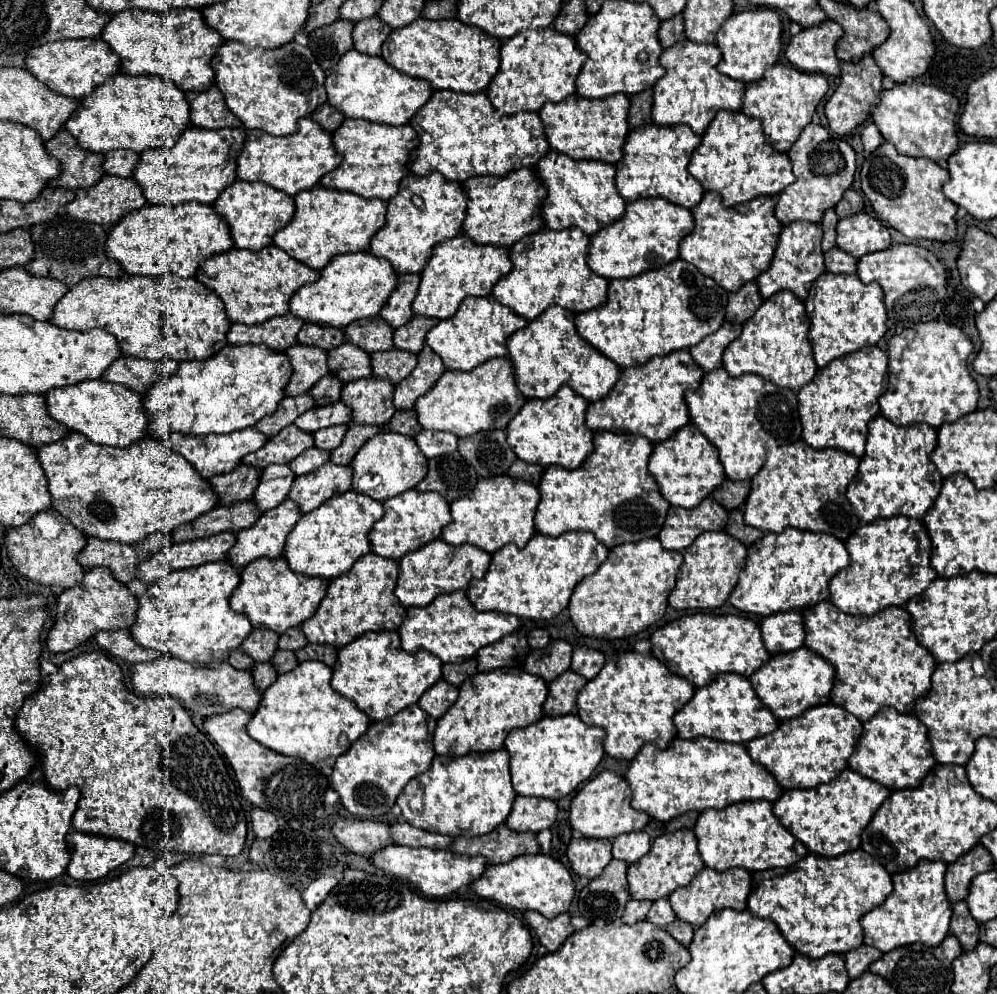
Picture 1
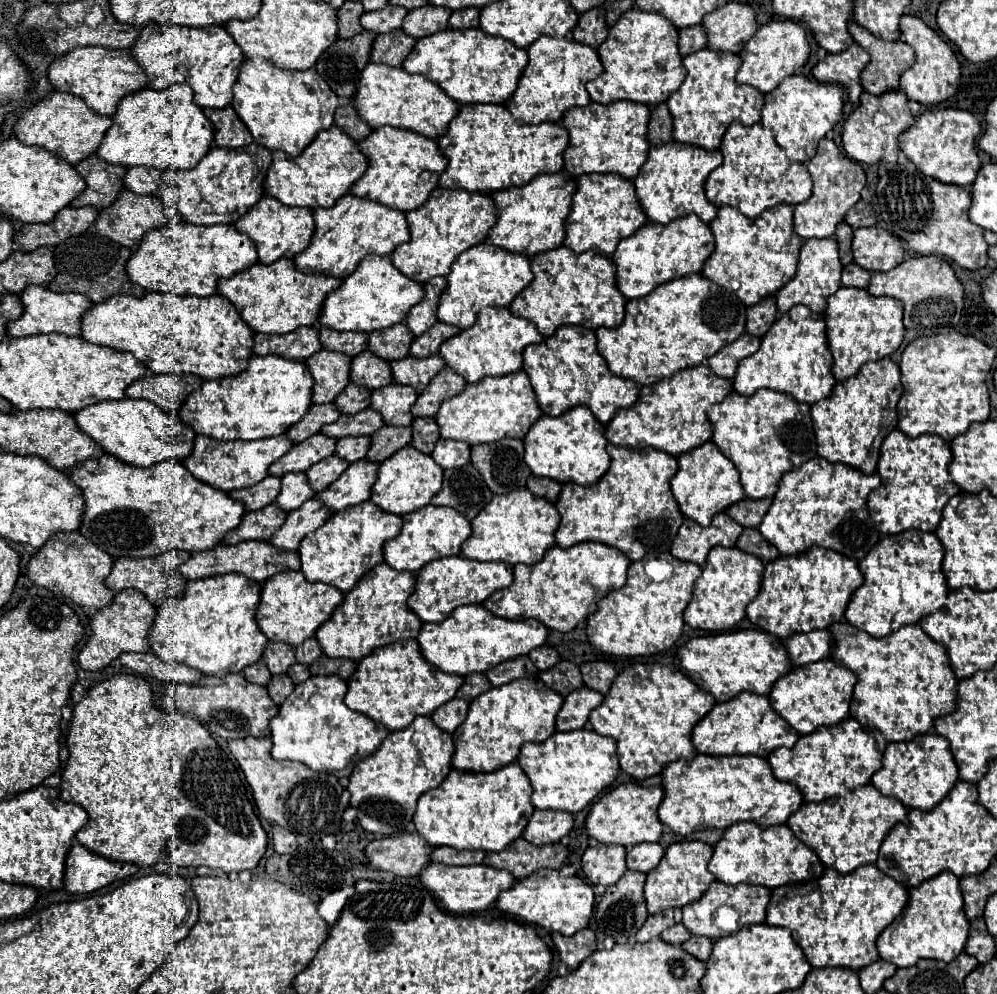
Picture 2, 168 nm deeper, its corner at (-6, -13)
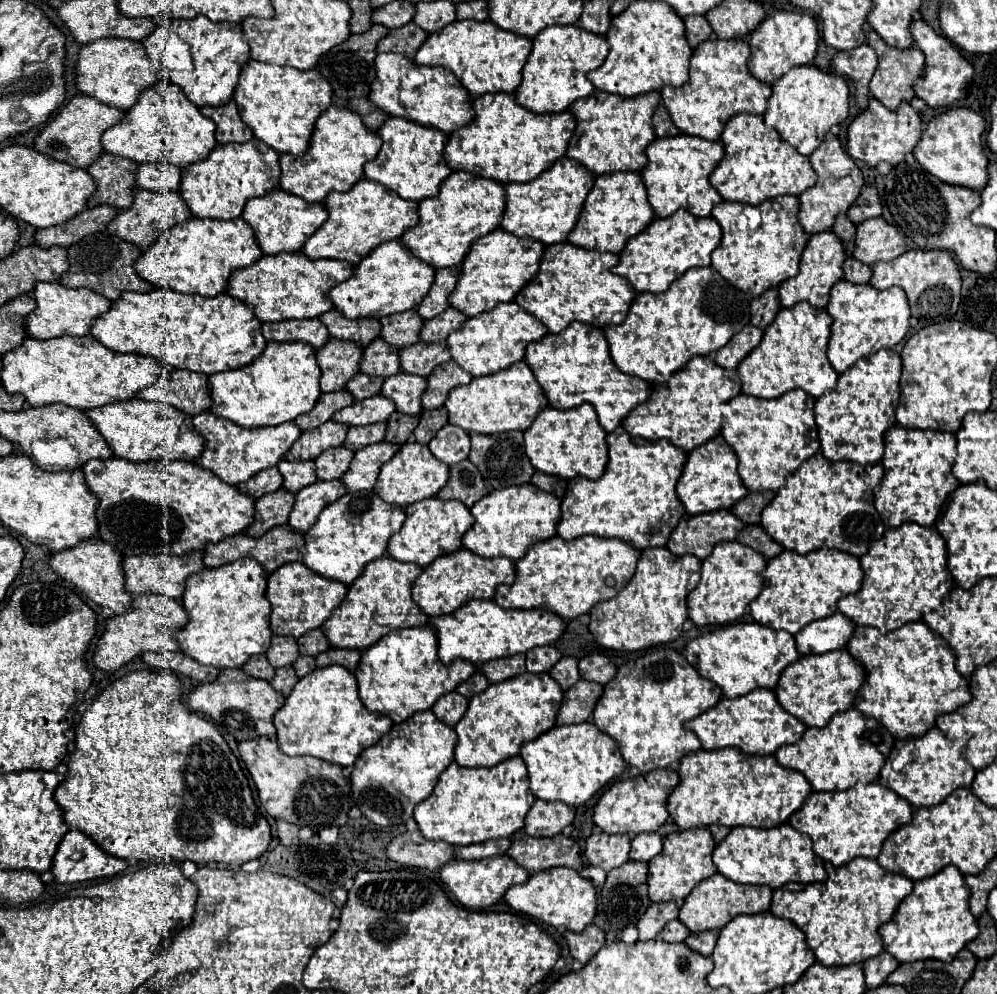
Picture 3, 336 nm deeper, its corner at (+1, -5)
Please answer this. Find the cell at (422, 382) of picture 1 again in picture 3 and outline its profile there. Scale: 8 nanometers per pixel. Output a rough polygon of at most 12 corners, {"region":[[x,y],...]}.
{"region":[[444,362],[426,380],[422,408],[434,410],[454,386],[472,376],[454,362]]}

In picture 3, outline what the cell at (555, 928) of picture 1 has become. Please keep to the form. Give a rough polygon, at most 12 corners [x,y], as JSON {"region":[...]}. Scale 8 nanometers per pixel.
{"region":[[564,932],[572,958],[586,964],[604,944],[604,932]]}

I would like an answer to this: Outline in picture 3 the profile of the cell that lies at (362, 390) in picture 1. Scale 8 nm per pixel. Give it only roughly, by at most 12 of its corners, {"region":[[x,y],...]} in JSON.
{"region":[[398,372],[382,396],[402,414],[422,412],[426,378]]}

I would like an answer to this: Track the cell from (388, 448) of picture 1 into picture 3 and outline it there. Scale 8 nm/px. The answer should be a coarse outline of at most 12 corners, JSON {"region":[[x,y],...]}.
{"region":[[406,442],[374,484],[404,508],[436,496],[448,466],[428,446]]}

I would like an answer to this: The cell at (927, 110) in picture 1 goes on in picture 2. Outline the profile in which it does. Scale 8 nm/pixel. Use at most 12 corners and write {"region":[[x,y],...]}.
{"region":[[929,110],[901,150],[943,184],[971,186],[979,120]]}

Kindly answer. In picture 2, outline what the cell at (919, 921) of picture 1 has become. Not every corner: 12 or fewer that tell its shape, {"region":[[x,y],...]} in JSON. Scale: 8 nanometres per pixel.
{"region":[[953,872],[909,890],[877,940],[897,968],[953,962],[969,920]]}

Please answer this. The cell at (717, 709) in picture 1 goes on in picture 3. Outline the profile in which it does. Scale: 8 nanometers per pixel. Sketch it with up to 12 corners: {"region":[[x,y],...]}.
{"region":[[774,692],[722,698],[688,726],[704,750],[774,754],[806,730]]}

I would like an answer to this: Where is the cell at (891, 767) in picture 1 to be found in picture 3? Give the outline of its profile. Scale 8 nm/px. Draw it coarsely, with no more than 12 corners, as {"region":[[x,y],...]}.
{"region":[[936,726],[914,738],[900,772],[878,782],[912,806],[940,804],[976,770]]}

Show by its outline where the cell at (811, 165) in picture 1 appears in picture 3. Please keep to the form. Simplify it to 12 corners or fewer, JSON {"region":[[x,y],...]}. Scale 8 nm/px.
{"region":[[830,132],[812,152],[818,182],[798,196],[806,234],[830,230],[860,194],[856,162]]}

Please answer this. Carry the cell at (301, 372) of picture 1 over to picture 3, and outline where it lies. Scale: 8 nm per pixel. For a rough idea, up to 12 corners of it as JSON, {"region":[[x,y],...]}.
{"region":[[330,338],[316,360],[320,390],[338,392],[358,374],[362,348]]}

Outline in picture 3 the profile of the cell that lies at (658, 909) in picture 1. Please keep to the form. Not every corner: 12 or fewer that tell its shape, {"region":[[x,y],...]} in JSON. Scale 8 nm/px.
{"region":[[670,920],[660,932],[664,942],[684,942],[688,934],[680,920]]}

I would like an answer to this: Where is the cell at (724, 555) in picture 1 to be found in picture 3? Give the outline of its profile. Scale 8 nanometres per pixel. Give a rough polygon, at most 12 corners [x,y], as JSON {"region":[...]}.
{"region":[[740,542],[702,560],[696,626],[732,624],[762,590],[766,560]]}

